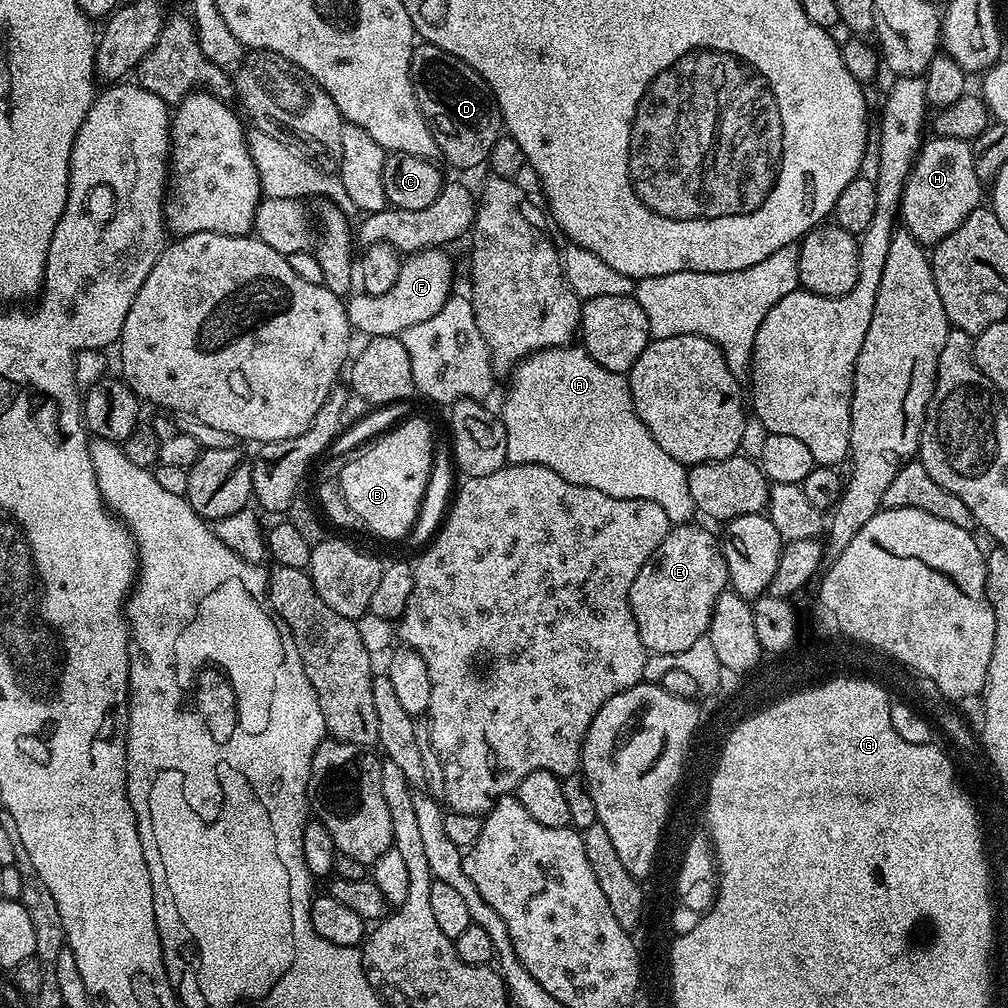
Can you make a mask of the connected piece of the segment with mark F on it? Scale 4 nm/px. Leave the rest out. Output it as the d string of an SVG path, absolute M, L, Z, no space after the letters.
M424 249L411 253L401 261L398 279L386 294L366 295L363 292L349 297L346 304L348 322L355 331L367 337L397 336L410 326L432 318L451 296L454 270L443 249Z

